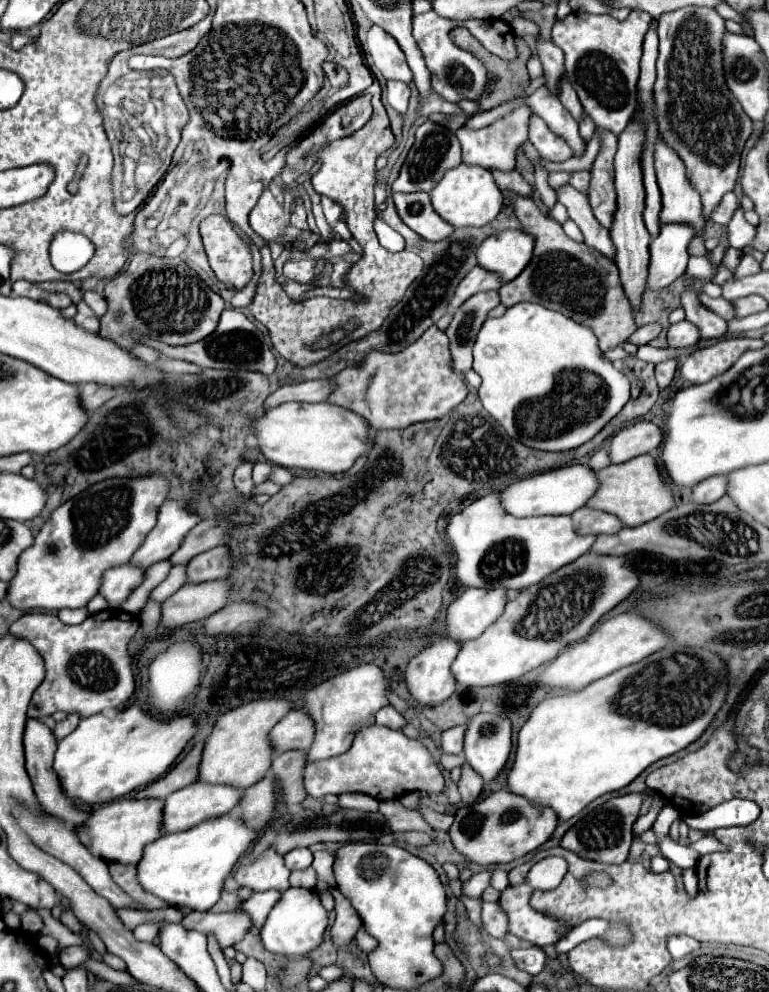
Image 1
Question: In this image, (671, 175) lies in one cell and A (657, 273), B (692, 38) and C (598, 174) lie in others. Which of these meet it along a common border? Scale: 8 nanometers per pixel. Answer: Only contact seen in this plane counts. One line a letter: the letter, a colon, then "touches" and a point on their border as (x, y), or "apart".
A: touches (691, 224)
B: touches (686, 173)
C: apart

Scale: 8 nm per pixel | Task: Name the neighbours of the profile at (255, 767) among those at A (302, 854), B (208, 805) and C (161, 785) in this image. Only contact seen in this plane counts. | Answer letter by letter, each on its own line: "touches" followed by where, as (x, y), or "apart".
A: apart
B: touches (222, 783)
C: touches (200, 760)

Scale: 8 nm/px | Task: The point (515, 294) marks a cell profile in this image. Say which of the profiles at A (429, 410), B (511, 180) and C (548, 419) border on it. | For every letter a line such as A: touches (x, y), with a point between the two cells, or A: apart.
A: apart
B: touches (516, 192)
C: touches (565, 316)

